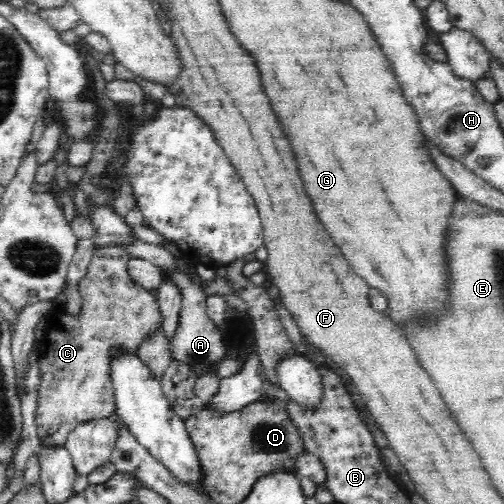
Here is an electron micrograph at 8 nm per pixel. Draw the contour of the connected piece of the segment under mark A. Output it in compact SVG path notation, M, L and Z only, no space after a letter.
M175 272L174 276L169 277L180 289L182 295L179 324L169 344L172 358L179 362L185 362L196 373L196 376L212 374L212 364L225 358L225 344L222 341L222 333L216 328L214 321L208 317L206 307L208 296L202 287L193 284L184 272Z

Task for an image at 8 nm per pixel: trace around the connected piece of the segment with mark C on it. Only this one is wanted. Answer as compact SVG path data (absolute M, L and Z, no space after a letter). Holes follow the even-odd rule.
M110 245L100 250L95 250L88 266L88 273L77 287L83 301L82 312L77 317L69 316L62 310L56 310L47 321L47 329L43 340L40 341L38 366L40 383L38 386L38 398L36 398L36 412L34 412L34 425L36 435L40 439L39 448L62 447L67 436L79 424L98 417L109 418L114 414L115 398L113 384L111 383L110 348L119 346L127 352L137 352L138 344L152 332L161 330L161 310L158 302L153 298L153 292L132 281L128 273L128 262L132 257L128 255L127 248ZM60 419L58 428L54 428L54 422Z

